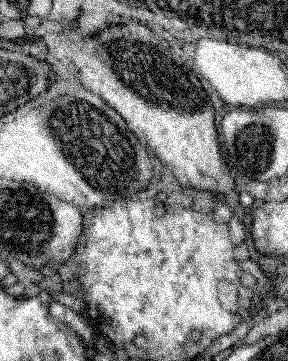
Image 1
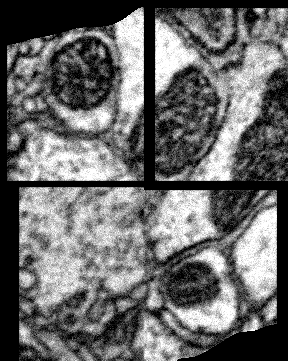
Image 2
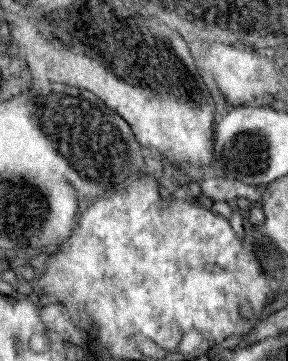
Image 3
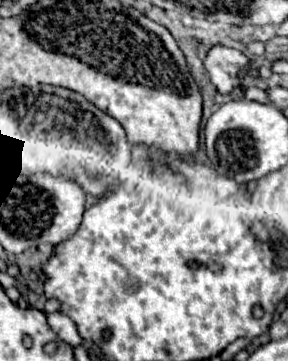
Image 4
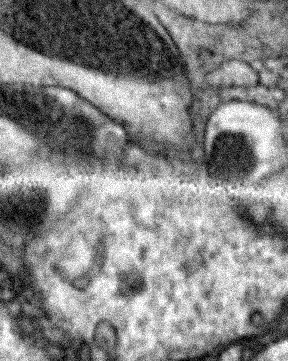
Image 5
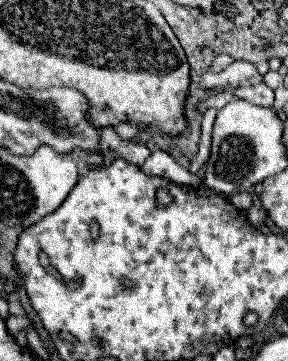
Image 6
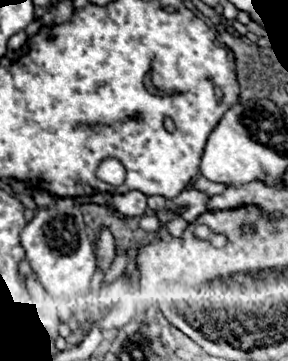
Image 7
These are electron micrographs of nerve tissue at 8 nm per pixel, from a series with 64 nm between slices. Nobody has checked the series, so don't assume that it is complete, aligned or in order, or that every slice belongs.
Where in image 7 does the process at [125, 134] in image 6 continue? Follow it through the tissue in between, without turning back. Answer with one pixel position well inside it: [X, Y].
[175, 227]

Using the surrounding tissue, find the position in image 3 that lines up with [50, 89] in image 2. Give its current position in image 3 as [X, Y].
[23, 249]

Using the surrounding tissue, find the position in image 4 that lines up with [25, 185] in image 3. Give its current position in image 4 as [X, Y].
[33, 189]

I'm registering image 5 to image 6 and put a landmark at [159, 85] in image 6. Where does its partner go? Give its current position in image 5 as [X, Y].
[152, 85]

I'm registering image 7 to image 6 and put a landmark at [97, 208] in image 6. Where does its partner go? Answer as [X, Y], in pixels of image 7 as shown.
[172, 138]

